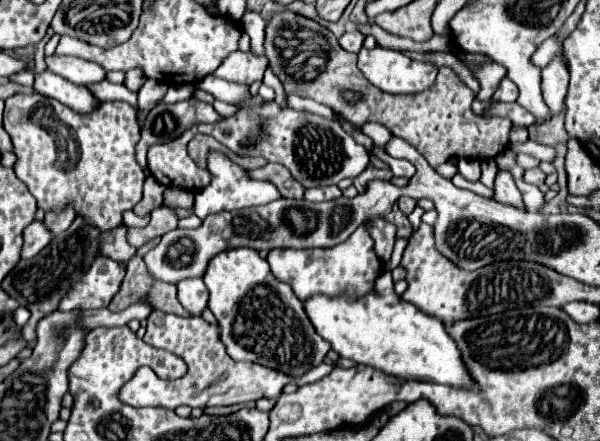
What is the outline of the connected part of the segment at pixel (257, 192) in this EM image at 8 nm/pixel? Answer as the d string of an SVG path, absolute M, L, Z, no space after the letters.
M220 152L208 154L208 170L212 174L212 182L210 182L210 186L196 192L196 202L194 202L194 214L202 220L210 214L218 214L218 212L224 212L224 210L240 210L240 208L260 206L260 204L268 204L268 202L274 202L274 200L280 198L280 192L276 190L274 184L250 180L244 168L230 162Z

